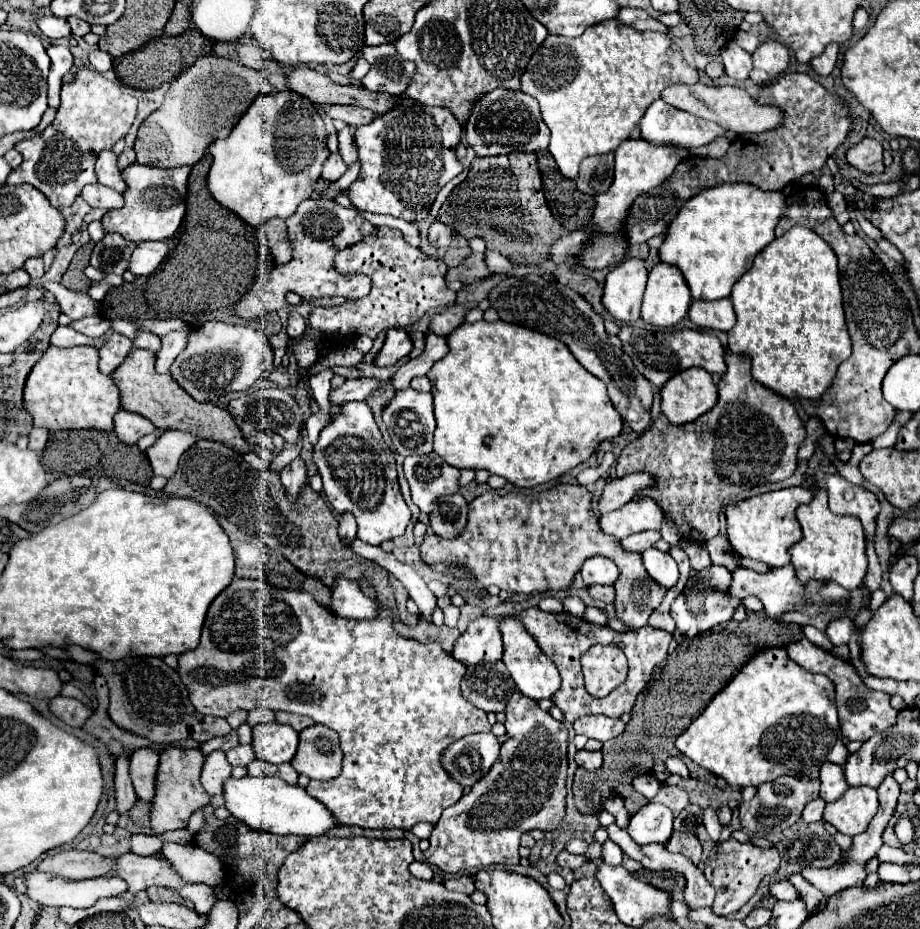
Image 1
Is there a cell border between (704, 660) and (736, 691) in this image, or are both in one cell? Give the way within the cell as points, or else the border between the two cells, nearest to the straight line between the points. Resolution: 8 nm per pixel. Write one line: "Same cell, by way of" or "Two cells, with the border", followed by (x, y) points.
Two cells, with the border (702, 713), (707, 704), (723, 688), (726, 688), (727, 684), (730, 684), (731, 680), (745, 667), (745, 664), (756, 655)

